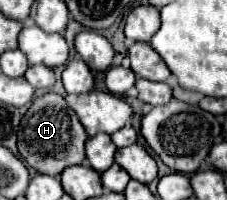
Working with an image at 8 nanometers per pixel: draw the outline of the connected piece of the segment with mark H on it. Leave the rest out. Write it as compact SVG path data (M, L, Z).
M53 91L37 97L33 105L21 119L19 125L19 155L35 171L57 177L69 165L81 165L85 161L85 141L87 133L79 123L75 111L65 103L65 99Z

